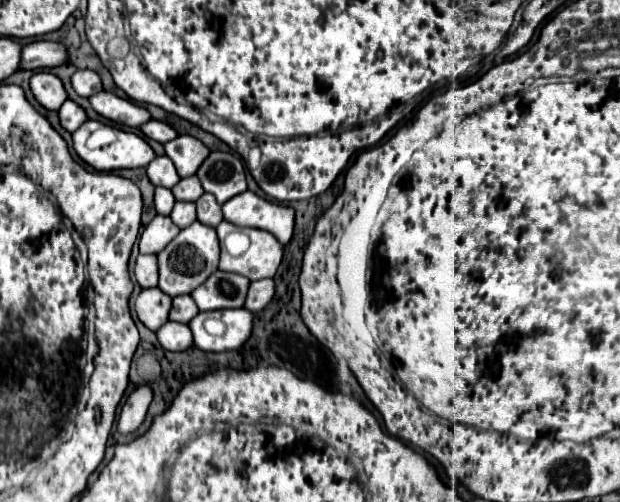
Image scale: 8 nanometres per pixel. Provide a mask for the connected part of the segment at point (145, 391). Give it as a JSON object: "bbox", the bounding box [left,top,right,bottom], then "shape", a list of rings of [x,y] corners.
{"bbox":[118,385,152,433],"shape":[[[140,385],[136,387],[130,397],[126,399],[122,411],[120,411],[120,419],[118,419],[118,431],[120,433],[132,433],[136,431],[148,411],[148,405],[152,401],[152,389],[148,385]]]}

